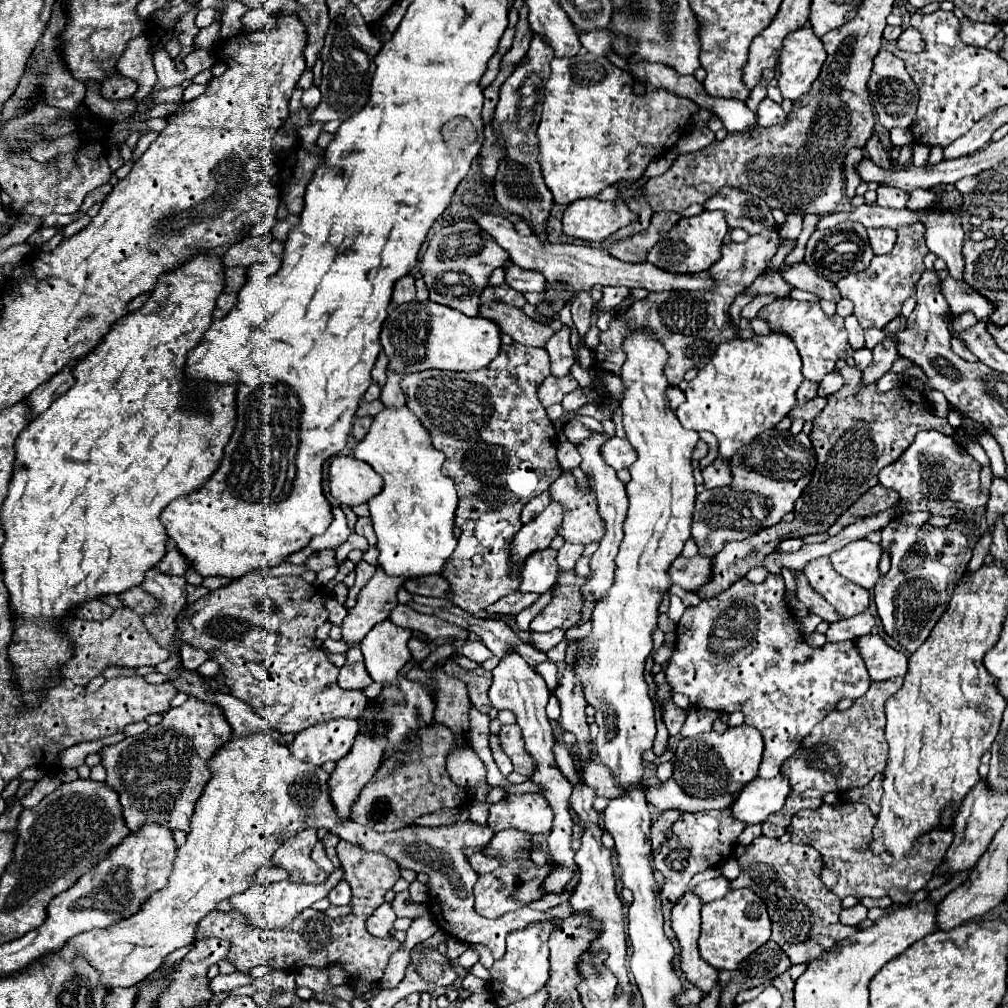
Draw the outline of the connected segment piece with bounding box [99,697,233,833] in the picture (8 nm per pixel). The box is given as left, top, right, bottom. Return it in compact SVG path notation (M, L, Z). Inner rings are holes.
M189 697L181 707L169 709L159 727L145 733L125 737L117 745L103 747L103 765L107 769L107 785L119 793L127 827L135 833L141 825L157 823L171 831L189 831L195 801L209 781L207 759L231 737L219 707Z

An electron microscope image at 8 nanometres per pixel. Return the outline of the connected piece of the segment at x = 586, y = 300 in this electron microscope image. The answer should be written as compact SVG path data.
M587 291L579 293L579 297L575 299L571 313L573 313L573 323L577 327L577 333L581 339L585 339L589 327L591 327L591 311L593 311L593 299Z

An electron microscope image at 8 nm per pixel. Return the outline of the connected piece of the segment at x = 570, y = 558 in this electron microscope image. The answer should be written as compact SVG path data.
M565 543L565 545L559 549L559 555L557 555L559 571L561 571L561 573L565 573L565 571L573 571L577 559L581 557L581 553L583 553L583 547L581 547L581 545Z

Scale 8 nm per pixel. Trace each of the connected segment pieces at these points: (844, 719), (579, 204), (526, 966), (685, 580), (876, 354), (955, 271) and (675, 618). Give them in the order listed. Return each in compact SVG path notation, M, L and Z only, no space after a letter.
M893 677L889 681L871 681L868 691L853 701L847 711L833 711L825 717L809 737L801 743L801 749L781 765L781 775L789 777L791 793L785 801L781 813L773 813L763 823L763 835L781 837L793 815L801 809L817 809L823 803L827 791L847 791L853 787L865 787L873 775L883 773L887 765L887 745L883 737L885 729L885 701L895 695L903 685L903 677Z
M577 199L563 213L563 233L583 243L599 243L635 221L635 213L619 201Z
M543 919L537 923L529 923L525 929L515 929L513 933L509 933L505 957L501 961L495 961L495 965L489 971L491 995L497 1005L521 1001L545 987L549 979L549 937L553 929L557 929L557 925L559 919Z
M677 557L669 567L669 577L673 585L683 587L685 591L697 591L711 577L711 557Z
M887 337L883 339L875 349L873 349L873 365L869 369L863 371L863 383L871 383L877 381L883 373L891 371L893 361L897 359L897 337Z
M923 215L921 223L925 229L925 241L931 253L947 263L949 275L957 281L965 281L963 261L963 239L965 231L957 215Z
M671 595L671 607L669 607L669 611L667 611L669 619L671 619L673 623L679 623L679 619L681 619L683 611L685 611L685 605L683 605L683 601L681 601L677 595Z

